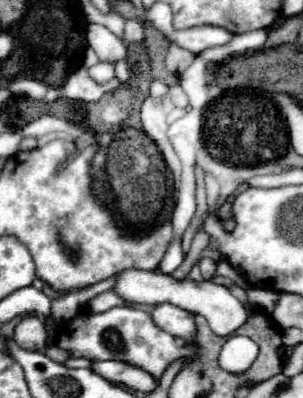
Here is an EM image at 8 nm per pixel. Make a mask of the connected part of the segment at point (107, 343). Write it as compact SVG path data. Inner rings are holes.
M128 305L112 307L98 315L80 313L62 331L62 335L58 339L58 347L68 351L70 357L86 357L92 361L116 359L116 361L130 363L134 367L144 369L158 381L160 381L162 373L166 371L166 367L184 355L182 347L178 347L174 343L174 337L170 333L158 329L154 325L154 321L150 321L150 315L146 311L134 309Z

